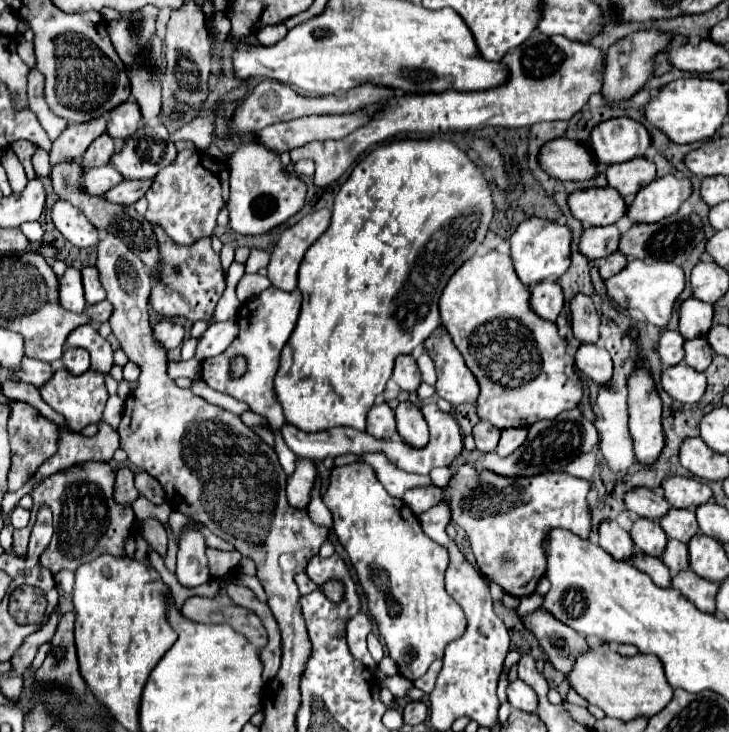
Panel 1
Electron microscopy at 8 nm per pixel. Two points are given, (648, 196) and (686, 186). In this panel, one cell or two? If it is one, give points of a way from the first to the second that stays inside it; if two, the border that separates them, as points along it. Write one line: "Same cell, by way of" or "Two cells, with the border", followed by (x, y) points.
Same cell, by way of (664, 188)

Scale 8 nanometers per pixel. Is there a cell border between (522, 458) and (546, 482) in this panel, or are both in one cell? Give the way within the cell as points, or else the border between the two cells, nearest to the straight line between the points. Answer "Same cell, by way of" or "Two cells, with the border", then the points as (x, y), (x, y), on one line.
Two cells, with the border (477, 468), (478, 470), (492, 471), (494, 474), (502, 476), (502, 478), (529, 478), (541, 473), (564, 472)

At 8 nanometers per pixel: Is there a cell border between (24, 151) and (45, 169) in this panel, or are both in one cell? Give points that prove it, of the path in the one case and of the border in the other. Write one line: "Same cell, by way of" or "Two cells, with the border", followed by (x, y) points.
Two cells, with the border (36, 176), (32, 164), (32, 158), (35, 154), (35, 151), (38, 148)

